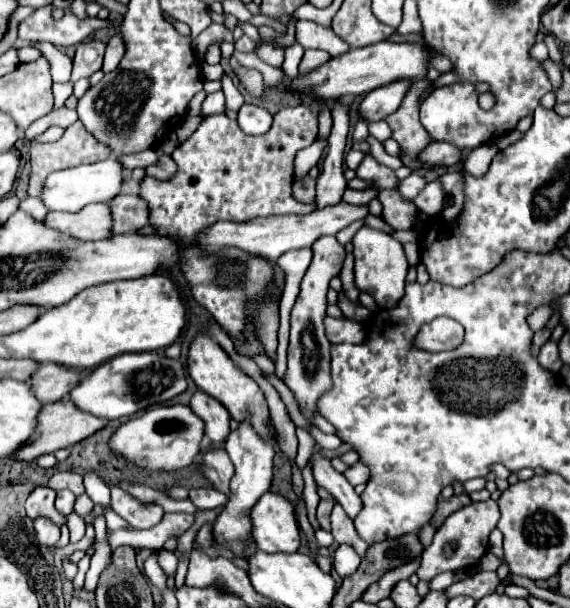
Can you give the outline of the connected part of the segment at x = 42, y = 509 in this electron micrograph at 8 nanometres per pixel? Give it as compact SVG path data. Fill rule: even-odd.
M36 486L34 492L28 496L26 500L26 512L30 518L38 518L38 516L48 516L52 518L56 524L62 524L64 518L62 514L56 512L54 508L54 498L56 498L56 492L48 486Z

